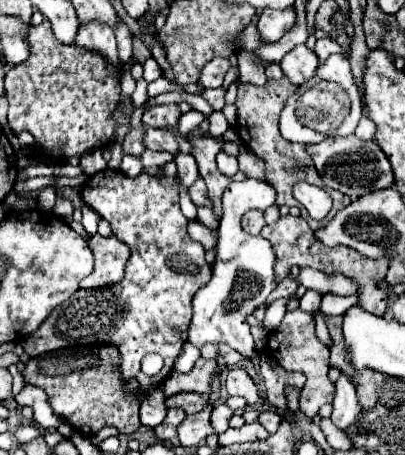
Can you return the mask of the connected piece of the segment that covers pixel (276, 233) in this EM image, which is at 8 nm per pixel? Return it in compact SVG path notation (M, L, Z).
M285 215L279 221L275 221L273 225L265 225L261 235L271 241L273 251L277 255L275 261L275 281L283 281L289 275L289 267L297 265L297 267L311 267L311 269L319 269L323 273L343 273L351 279L357 281L359 285L359 303L363 305L363 309L375 313L375 315L383 315L387 309L387 293L381 291L377 287L377 281L385 279L387 273L387 259L369 259L361 253L357 253L351 247L345 245L337 245L337 247L327 247L321 245L321 241L315 237L315 233L311 231L311 227L307 225L305 219L301 217L293 217L293 215Z

